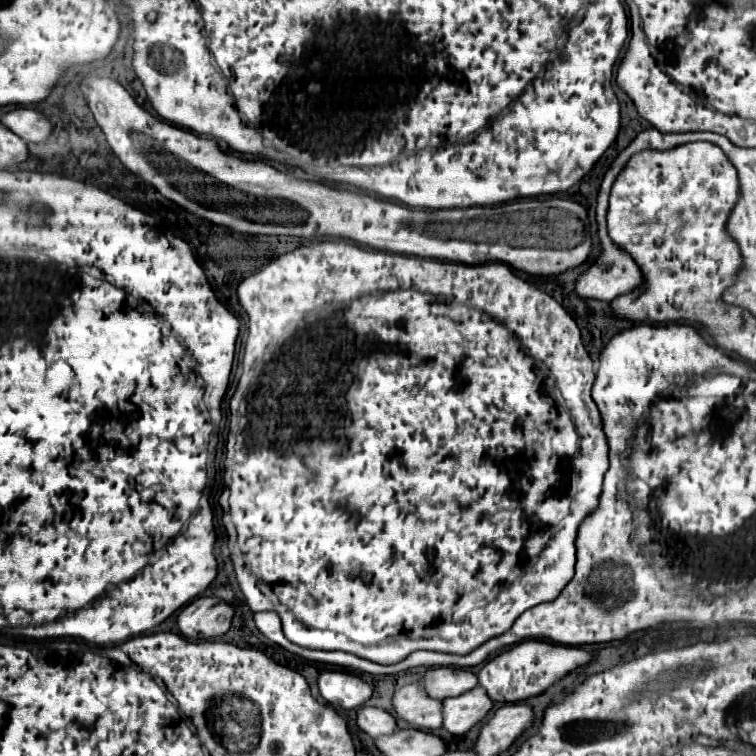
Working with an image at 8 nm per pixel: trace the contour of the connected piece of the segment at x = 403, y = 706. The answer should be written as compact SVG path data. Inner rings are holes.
M416 684L396 690L392 704L396 718L412 724L418 730L436 730L442 726L442 702L428 698Z

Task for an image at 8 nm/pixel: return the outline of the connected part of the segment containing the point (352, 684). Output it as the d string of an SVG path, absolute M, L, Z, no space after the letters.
M322 672L318 690L328 704L346 710L360 708L372 696L372 688L350 672Z

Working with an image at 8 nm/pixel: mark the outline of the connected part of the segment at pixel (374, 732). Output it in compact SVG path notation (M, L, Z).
M364 706L358 710L358 718L356 724L362 732L366 732L372 738L390 734L396 730L396 720L394 716L390 716L386 710L382 708L372 708L372 706Z

